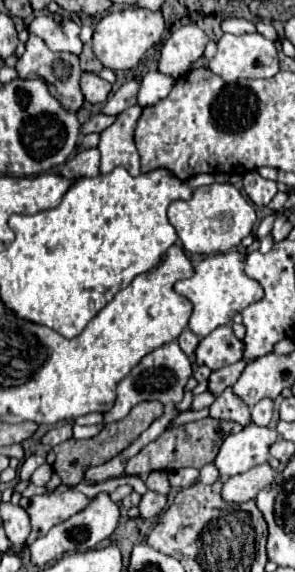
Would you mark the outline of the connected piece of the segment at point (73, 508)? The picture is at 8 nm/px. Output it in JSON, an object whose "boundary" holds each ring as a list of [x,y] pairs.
{"boundary":[[[65,491],[53,495],[35,495],[35,497],[21,497],[19,505],[31,517],[31,535],[25,541],[25,549],[37,539],[43,537],[53,525],[63,523],[71,515],[79,513],[89,505],[89,497],[79,491]]]}

